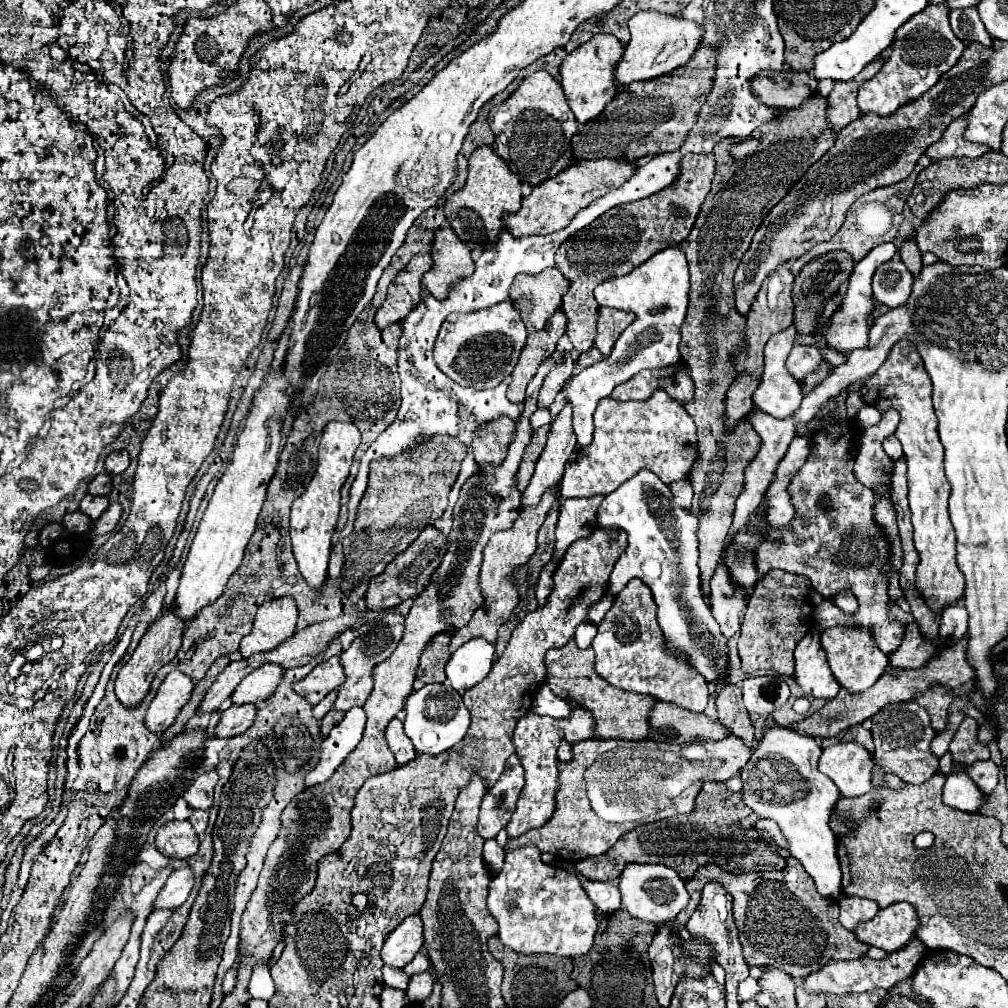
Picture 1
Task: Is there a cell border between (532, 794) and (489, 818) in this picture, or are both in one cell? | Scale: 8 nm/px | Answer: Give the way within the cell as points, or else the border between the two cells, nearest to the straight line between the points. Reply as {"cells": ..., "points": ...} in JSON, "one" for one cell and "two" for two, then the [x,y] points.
{"cells":"two","points":[[505,828],[512,819],[520,792],[525,784],[524,767],[515,753]]}

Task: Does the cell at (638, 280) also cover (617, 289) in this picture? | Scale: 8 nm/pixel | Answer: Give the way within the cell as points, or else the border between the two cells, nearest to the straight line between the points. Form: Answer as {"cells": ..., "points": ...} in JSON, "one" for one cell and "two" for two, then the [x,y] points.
{"cells":"one","points":[[627,289]]}

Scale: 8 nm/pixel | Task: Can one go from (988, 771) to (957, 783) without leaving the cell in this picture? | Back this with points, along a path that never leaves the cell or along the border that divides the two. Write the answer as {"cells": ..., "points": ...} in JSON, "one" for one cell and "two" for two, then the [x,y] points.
{"cells":"two","points":[[951,773],[967,774],[976,783],[976,786],[979,786],[979,789],[983,791],[984,796],[987,797]]}

